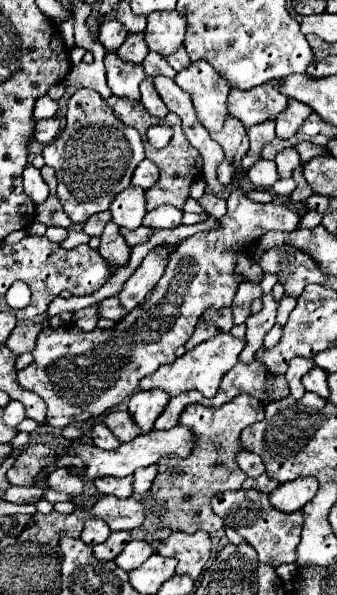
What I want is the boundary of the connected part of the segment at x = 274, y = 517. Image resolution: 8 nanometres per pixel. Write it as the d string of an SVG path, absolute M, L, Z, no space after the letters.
M235 490L235 492L221 492L211 498L213 512L223 520L227 528L233 528L239 532L247 544L251 544L259 560L263 564L269 564L273 568L281 564L291 564L297 560L297 544L301 540L301 528L303 528L303 512L279 512L269 504L269 496L259 490Z

